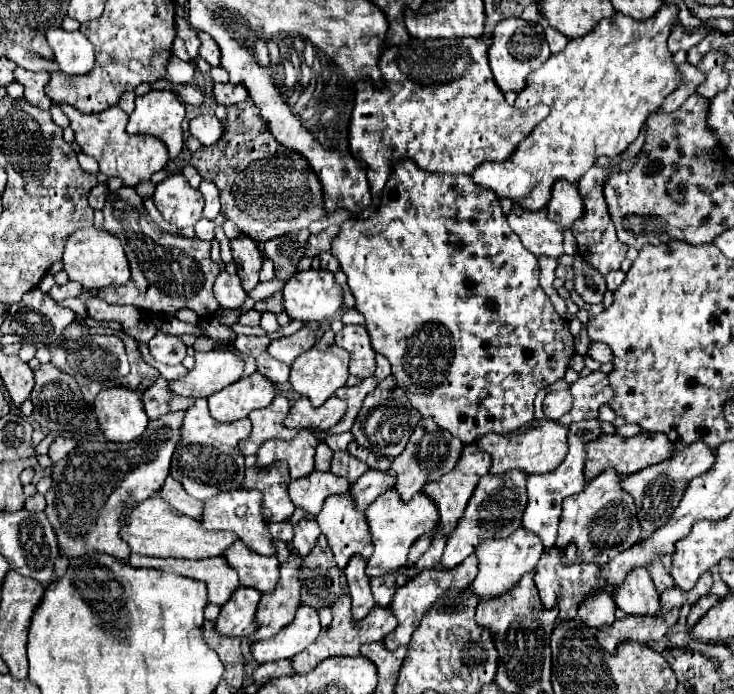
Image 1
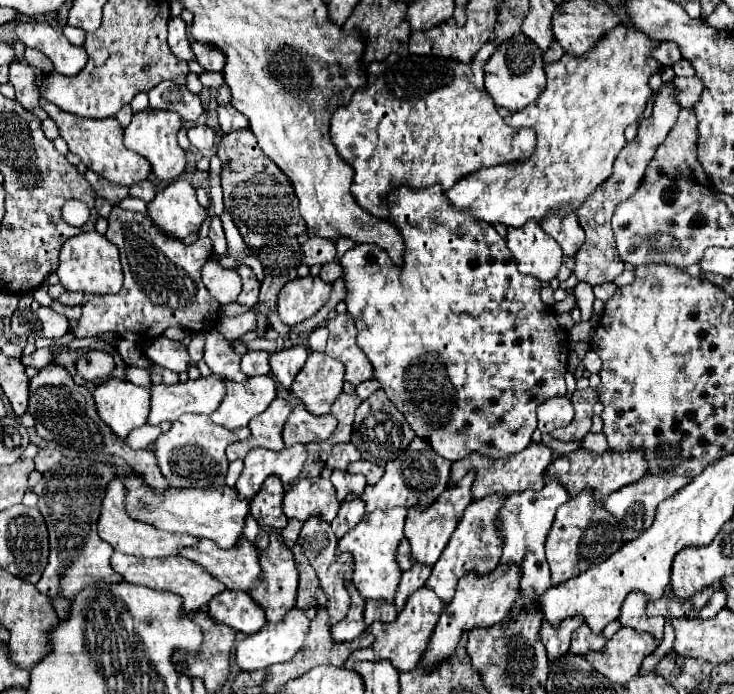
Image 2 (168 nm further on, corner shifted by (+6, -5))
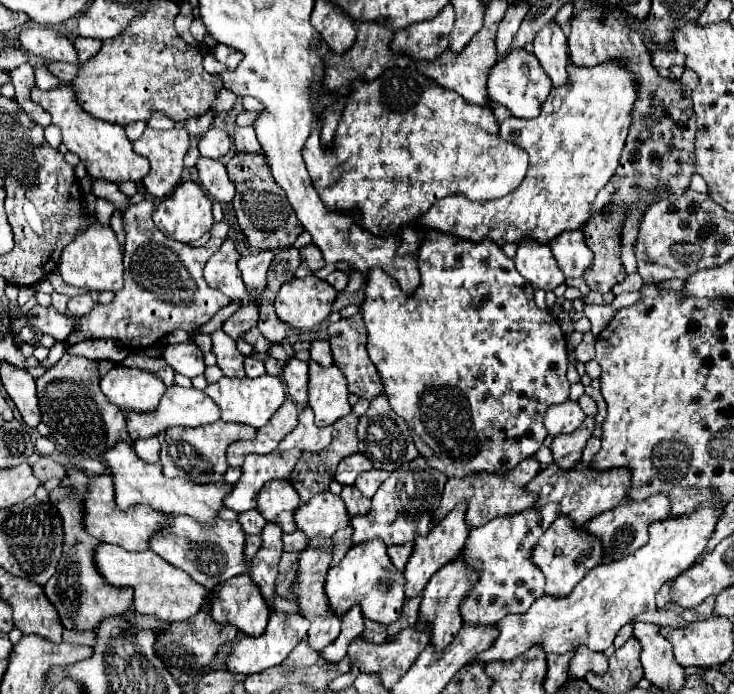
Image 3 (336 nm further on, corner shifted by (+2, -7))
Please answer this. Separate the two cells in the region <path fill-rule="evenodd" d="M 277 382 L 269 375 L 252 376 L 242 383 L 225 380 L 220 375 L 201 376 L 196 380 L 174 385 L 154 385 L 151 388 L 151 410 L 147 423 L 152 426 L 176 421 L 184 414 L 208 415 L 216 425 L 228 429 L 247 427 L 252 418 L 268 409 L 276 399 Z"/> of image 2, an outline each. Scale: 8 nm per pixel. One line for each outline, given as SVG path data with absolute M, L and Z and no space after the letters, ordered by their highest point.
M220 375L201 376L196 380L188 380L185 383L179 382L174 385L154 385L151 388L151 410L147 423L152 426L160 425L165 422L176 421L184 414L208 415L214 413L226 395L226 385L224 378Z
M271 374L252 376L242 383L224 379L224 384L226 395L210 419L228 429L247 427L252 418L268 409L277 395L278 384Z

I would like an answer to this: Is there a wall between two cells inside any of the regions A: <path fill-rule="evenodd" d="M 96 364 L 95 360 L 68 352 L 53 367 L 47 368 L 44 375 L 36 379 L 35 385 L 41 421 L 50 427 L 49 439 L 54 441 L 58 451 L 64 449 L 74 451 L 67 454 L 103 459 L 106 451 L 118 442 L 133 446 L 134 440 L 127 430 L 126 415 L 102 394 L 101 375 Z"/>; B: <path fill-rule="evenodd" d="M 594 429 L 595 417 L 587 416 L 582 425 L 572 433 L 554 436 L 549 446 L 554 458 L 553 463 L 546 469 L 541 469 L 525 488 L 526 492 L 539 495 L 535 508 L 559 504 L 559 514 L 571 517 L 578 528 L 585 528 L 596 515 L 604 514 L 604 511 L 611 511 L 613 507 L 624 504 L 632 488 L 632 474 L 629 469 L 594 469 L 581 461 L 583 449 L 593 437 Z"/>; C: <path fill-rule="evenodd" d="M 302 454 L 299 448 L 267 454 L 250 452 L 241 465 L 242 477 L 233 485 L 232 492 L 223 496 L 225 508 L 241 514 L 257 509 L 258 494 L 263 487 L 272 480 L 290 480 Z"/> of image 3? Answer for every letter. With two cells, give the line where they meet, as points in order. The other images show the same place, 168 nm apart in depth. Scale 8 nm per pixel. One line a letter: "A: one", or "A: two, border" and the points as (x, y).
A: one
B: two, border (580, 460), (569, 468), (563, 468), (553, 463)
C: one

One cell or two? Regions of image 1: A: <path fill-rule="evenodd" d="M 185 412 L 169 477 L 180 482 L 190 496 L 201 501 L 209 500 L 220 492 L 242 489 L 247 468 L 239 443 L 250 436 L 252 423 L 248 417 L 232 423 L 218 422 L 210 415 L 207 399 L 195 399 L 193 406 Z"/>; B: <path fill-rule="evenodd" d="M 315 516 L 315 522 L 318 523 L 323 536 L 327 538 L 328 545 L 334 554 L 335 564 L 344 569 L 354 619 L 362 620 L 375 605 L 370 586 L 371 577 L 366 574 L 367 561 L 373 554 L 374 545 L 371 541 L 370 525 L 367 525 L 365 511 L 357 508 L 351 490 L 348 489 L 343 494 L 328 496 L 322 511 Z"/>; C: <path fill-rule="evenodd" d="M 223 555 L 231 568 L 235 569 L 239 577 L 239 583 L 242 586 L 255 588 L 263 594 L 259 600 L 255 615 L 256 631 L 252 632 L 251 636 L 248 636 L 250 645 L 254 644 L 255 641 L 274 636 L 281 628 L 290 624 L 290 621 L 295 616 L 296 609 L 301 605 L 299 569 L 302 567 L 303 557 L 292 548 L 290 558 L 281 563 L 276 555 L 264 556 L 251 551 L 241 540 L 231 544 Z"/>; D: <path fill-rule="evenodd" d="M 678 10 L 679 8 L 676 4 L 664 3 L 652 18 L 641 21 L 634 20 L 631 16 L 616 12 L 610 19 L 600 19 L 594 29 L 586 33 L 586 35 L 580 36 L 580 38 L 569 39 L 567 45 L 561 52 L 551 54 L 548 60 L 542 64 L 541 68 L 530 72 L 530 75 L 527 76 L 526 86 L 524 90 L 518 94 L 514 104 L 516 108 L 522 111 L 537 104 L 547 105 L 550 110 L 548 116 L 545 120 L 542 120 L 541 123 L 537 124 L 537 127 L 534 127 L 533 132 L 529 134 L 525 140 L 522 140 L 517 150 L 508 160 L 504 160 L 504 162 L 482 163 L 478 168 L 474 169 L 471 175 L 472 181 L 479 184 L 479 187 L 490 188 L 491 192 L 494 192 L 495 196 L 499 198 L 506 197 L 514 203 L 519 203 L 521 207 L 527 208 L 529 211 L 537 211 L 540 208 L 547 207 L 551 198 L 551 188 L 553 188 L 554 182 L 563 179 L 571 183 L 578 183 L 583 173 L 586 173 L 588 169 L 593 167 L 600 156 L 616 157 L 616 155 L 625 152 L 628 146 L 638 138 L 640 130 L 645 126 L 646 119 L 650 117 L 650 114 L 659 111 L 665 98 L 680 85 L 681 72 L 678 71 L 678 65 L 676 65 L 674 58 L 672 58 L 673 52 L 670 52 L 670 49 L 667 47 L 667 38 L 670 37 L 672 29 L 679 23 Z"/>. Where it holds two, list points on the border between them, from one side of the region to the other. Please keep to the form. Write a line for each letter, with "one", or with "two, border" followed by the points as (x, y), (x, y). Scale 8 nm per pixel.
A: one
B: two, border (367, 560), (361, 555), (355, 554), (342, 568)
C: two, border (281, 563), (278, 568), (278, 578), (275, 587), (263, 594)
D: one

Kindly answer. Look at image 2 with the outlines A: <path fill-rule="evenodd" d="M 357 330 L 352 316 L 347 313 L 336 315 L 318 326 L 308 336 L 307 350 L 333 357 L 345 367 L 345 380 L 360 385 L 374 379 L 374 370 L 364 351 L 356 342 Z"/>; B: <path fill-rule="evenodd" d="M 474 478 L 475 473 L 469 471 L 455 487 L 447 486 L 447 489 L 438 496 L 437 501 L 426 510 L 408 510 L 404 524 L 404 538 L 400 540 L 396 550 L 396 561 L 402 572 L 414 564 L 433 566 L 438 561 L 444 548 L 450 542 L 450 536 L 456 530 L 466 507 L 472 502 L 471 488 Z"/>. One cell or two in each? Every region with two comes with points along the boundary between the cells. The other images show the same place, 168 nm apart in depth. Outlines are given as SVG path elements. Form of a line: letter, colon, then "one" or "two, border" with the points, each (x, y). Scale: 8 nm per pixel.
A: two, border (324, 324), (328, 332), (324, 347), (325, 351)
B: two, border (404, 538), (408, 541), (411, 558), (415, 563)

